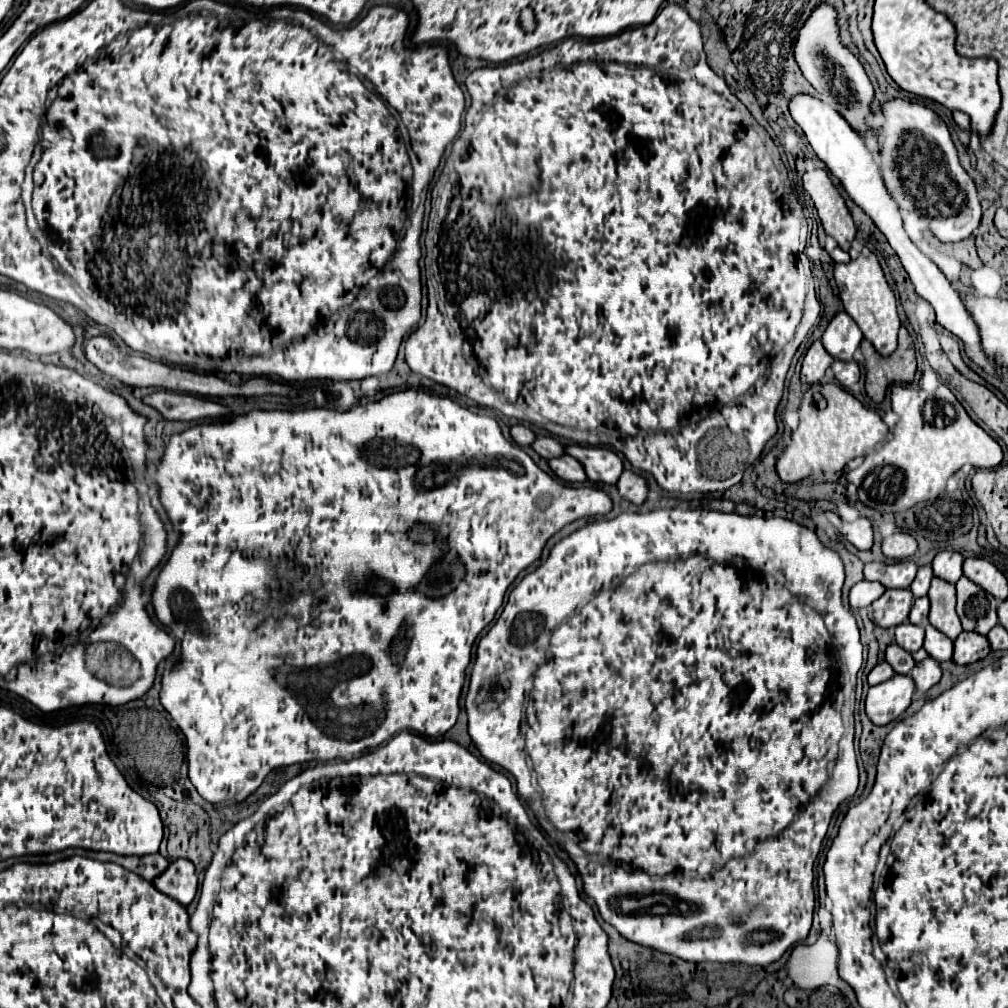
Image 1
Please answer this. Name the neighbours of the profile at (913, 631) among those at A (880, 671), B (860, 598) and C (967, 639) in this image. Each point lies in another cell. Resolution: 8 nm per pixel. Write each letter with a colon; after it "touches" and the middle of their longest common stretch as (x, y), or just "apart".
A: apart
B: apart
C: apart

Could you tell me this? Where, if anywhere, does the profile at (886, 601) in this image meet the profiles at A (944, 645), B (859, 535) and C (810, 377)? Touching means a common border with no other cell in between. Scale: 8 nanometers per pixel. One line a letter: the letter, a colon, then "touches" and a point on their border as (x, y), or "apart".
A: apart
B: apart
C: apart

